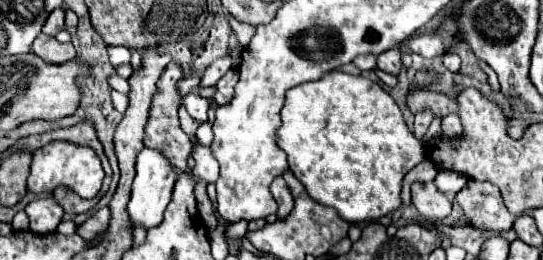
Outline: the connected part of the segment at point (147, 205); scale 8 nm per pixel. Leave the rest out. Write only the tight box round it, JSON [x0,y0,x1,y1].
[127,148,177,228]

